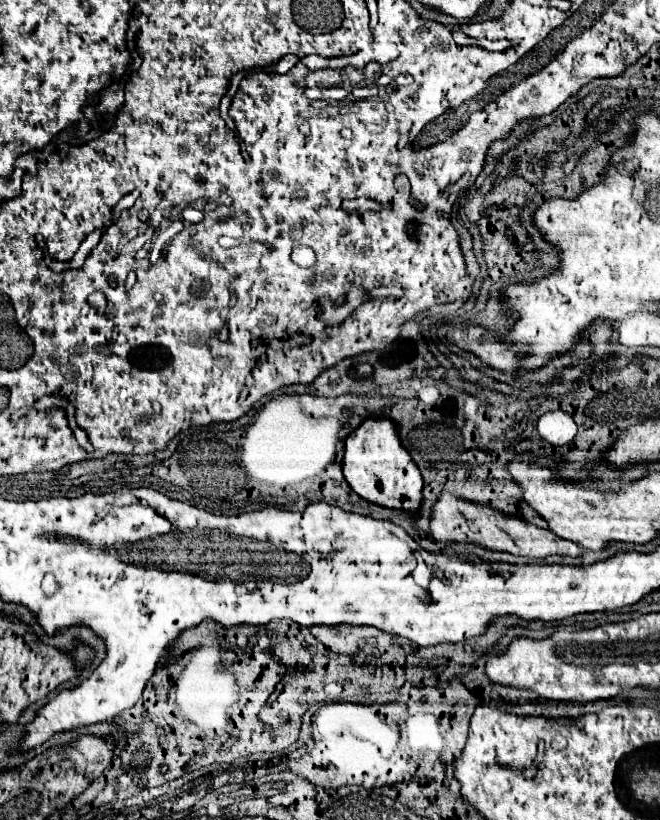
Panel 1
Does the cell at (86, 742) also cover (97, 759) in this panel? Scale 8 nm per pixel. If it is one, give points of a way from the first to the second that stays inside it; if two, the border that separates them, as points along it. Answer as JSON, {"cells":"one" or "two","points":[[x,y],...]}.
{"cells":"one","points":[[95,749]]}

